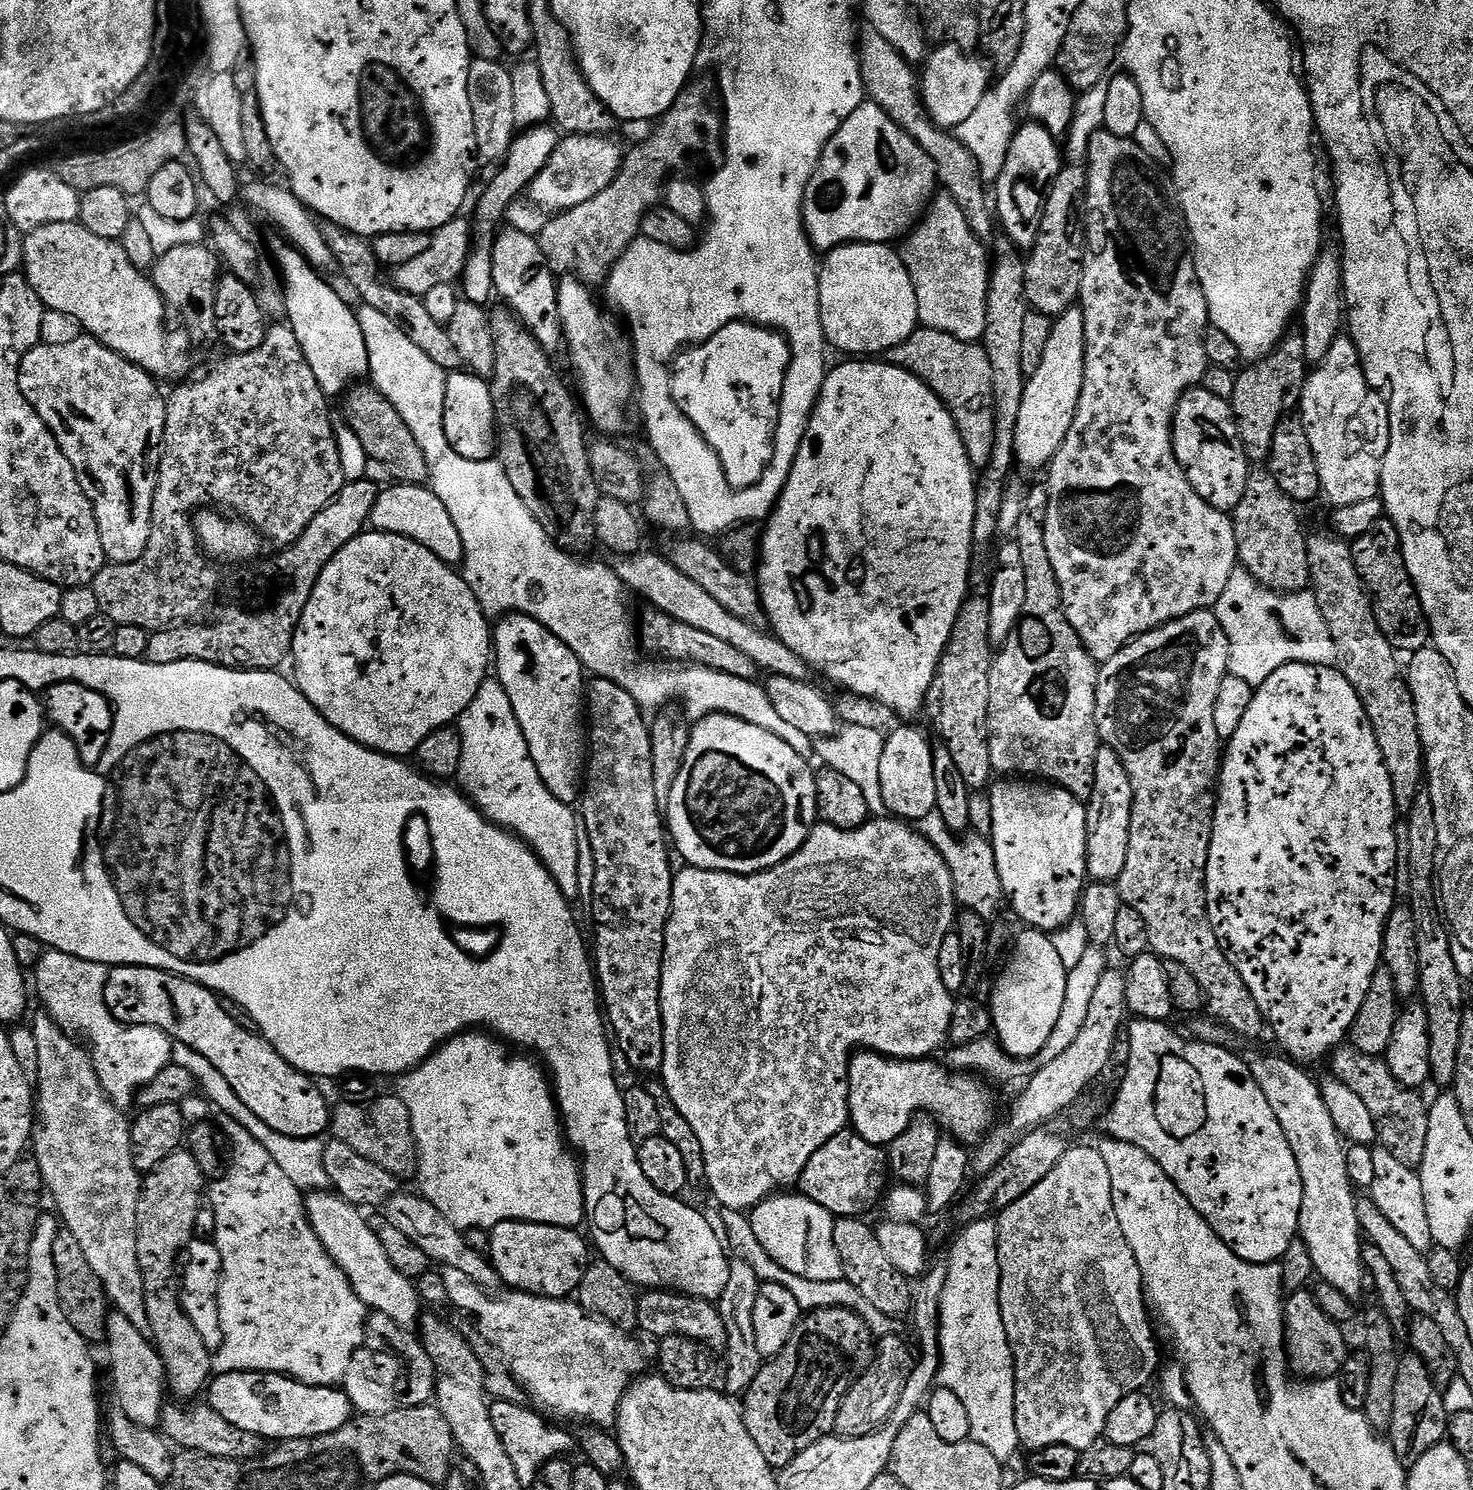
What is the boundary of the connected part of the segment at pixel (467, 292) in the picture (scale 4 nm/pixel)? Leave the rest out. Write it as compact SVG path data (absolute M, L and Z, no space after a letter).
M533 126L527 130L521 131L513 140L510 150L507 156L504 157L500 168L496 172L496 177L489 182L484 188L484 193L480 196L480 201L476 204L476 216L474 215L474 227L472 230L472 253L468 256L466 262L466 270L462 277L462 285L464 284L464 292L462 288L463 299L474 302L475 304L487 305L488 299L493 299L494 296L494 258L492 257L492 244L496 240L498 235L498 229L505 223L508 215L508 207L511 204L517 203L527 193L528 185L532 183L532 180L538 175L550 162L550 154L554 154L554 150L557 146L555 139L548 140L547 127Z

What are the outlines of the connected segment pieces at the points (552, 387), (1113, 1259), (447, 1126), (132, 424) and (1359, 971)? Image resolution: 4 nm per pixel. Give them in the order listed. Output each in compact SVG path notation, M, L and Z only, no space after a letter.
M500 306L497 312L493 311L489 315L488 321L494 334L494 370L490 377L490 387L496 411L500 465L506 470L506 478L510 478L510 486L514 486L518 498L526 502L526 510L530 510L530 514L538 518L542 530L546 530L549 538L566 552L584 554L591 544L597 543L592 523L594 510L598 510L602 493L590 470L589 441L584 440L585 421L582 419L577 397L573 389L571 392L564 385L563 378L556 373L556 368L552 365L553 357L532 337L530 330L511 308Z
M1069 1147L1068 1153L1062 1158L1062 1162L1058 1162L1058 1166L1054 1166L1054 1170L1050 1170L1050 1174L1046 1174L1046 1178L1042 1178L1042 1182L1038 1182L1038 1186L1034 1186L1034 1190L1030 1190L1030 1194L1018 1198L1018 1202L1014 1202L1014 1206L1010 1206L1005 1212L999 1213L998 1246L996 1249L998 1250L998 1266L1000 1267L1000 1313L1002 1314L1002 1322L1006 1326L1006 1338L1012 1347L1012 1357L1016 1363L1016 1421L1018 1422L1018 1434L1020 1435L1021 1445L1023 1445L1025 1449L1028 1448L1028 1450L1041 1450L1046 1447L1054 1446L1070 1446L1079 1450L1090 1448L1104 1436L1104 1427L1110 1418L1110 1414L1114 1410L1114 1406L1118 1406L1118 1402L1122 1402L1122 1398L1126 1398L1130 1393L1147 1389L1149 1387L1147 1384L1150 1383L1151 1380L1153 1383L1154 1377L1161 1367L1160 1352L1156 1349L1156 1340L1152 1337L1152 1324L1148 1321L1150 1308L1146 1303L1144 1275L1140 1273L1140 1267L1134 1258L1134 1250L1130 1250L1130 1242L1126 1242L1126 1234L1122 1234L1122 1226L1118 1226L1118 1214L1114 1214L1114 1194L1112 1193L1112 1183L1110 1182L1110 1170L1106 1170L1106 1158L1102 1158L1099 1147Z
M469 1030L452 1036L445 1044L441 1044L432 1055L423 1060L419 1066L404 1073L395 1081L395 1095L402 1102L406 1102L406 1110L410 1110L410 1122L414 1126L416 1135L416 1149L420 1155L418 1181L420 1180L419 1195L429 1200L455 1228L467 1230L470 1228L484 1228L491 1230L495 1224L507 1220L528 1220L531 1224L549 1224L559 1228L579 1229L586 1220L584 1206L584 1181L582 1168L574 1155L573 1149L566 1143L566 1133L560 1118L560 1109L556 1106L556 1098L552 1091L549 1073L535 1059L527 1060L527 1055L511 1056L509 1045L501 1042L495 1035L485 1034L480 1030Z
M81 334L78 338L74 338L74 342L70 342L67 346L50 346L41 342L35 348L29 350L20 363L20 389L22 394L26 398L26 402L30 402L30 406L34 406L34 410L40 415L42 422L46 422L46 426L52 431L62 454L66 454L70 466L74 466L78 482L82 486L86 498L92 504L92 509L96 515L98 534L102 534L102 550L108 564L138 562L138 558L142 558L142 554L146 554L146 550L154 540L152 534L152 507L154 506L154 494L156 493L156 477L160 467L160 449L164 442L164 431L166 430L166 396L165 393L160 393L159 386L161 387L146 370L142 370L137 364L127 360L125 356L119 356L117 352L110 350L105 344L98 342L94 337L87 334Z
M1287 664L1274 670L1274 674L1253 691L1250 710L1246 710L1238 730L1234 730L1231 740L1227 741L1222 756L1204 885L1208 887L1208 917L1226 958L1234 970L1242 974L1242 982L1246 982L1250 994L1254 994L1254 1002L1258 1002L1258 1010L1262 1010L1267 1027L1293 1061L1320 1060L1324 1055L1325 1059L1345 1043L1354 1018L1358 1018L1358 1010L1362 1010L1366 990L1370 990L1370 978L1374 978L1382 966L1384 928L1388 925L1389 914L1398 904L1396 876L1392 873L1396 868L1396 819L1394 790L1390 786L1390 774L1384 765L1382 750L1378 750L1374 730L1354 686L1350 686L1339 667Z

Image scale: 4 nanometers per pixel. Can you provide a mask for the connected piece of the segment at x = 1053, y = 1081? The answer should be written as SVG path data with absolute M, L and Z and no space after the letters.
M1116 966L1109 967L1108 972L1102 974L1097 988L1094 989L1090 1011L1078 1038L1074 1038L1071 1046L1062 1054L1058 1054L1054 1062L1037 1067L1033 1071L1030 1079L1025 1083L1029 1084L1025 1086L1024 1093L1017 1098L1016 1105L1008 1116L1008 1124L1001 1123L989 1131L983 1143L975 1149L975 1171L977 1168L980 1174L987 1174L995 1170L1021 1137L1045 1127L1049 1123L1047 1120L1054 1119L1059 1112L1067 1113L1072 1105L1087 1093L1084 1091L1107 1070L1108 1063L1112 1060L1112 1051L1116 1048L1116 1039L1122 1036L1122 1029L1126 1024L1124 1016L1129 1015L1126 1002L1127 981L1127 975L1121 969L1119 972Z

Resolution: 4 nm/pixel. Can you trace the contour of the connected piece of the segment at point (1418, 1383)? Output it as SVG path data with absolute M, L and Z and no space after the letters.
M1415 1354L1401 1355L1397 1386L1394 1389L1394 1418L1390 1429L1390 1443L1405 1469L1413 1468L1418 1458L1426 1454L1426 1450L1434 1450L1434 1446L1445 1443L1448 1421L1444 1393L1432 1381L1430 1370L1426 1370L1426 1362L1422 1362L1422 1358Z

